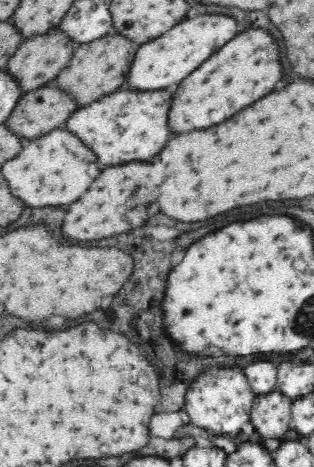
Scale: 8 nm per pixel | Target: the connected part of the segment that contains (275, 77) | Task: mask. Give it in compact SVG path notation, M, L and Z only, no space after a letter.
M250 29L226 43L180 83L170 107L170 129L174 133L188 133L218 125L270 93L280 79L282 63L276 39L264 29Z

